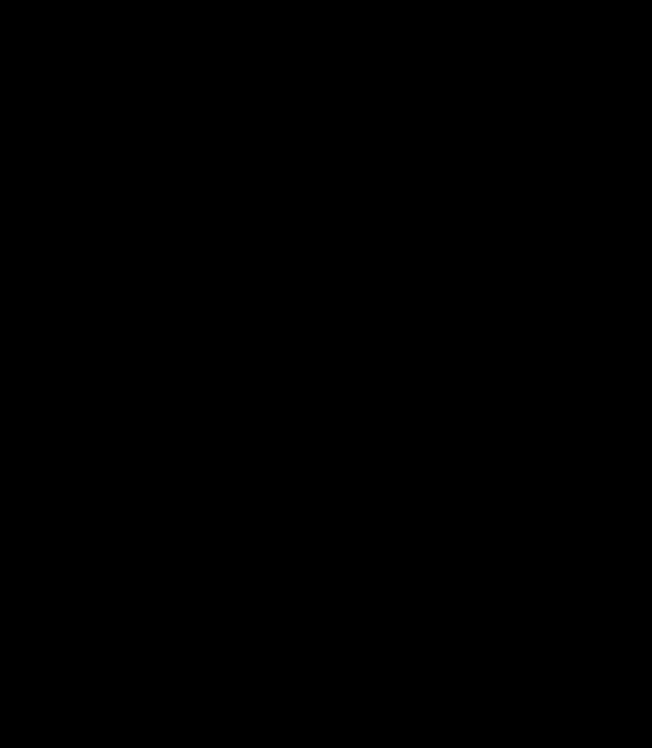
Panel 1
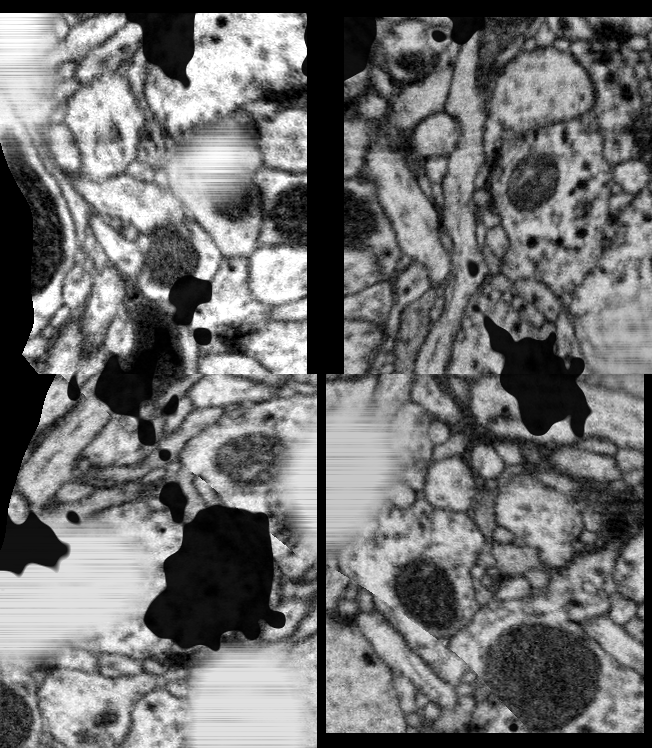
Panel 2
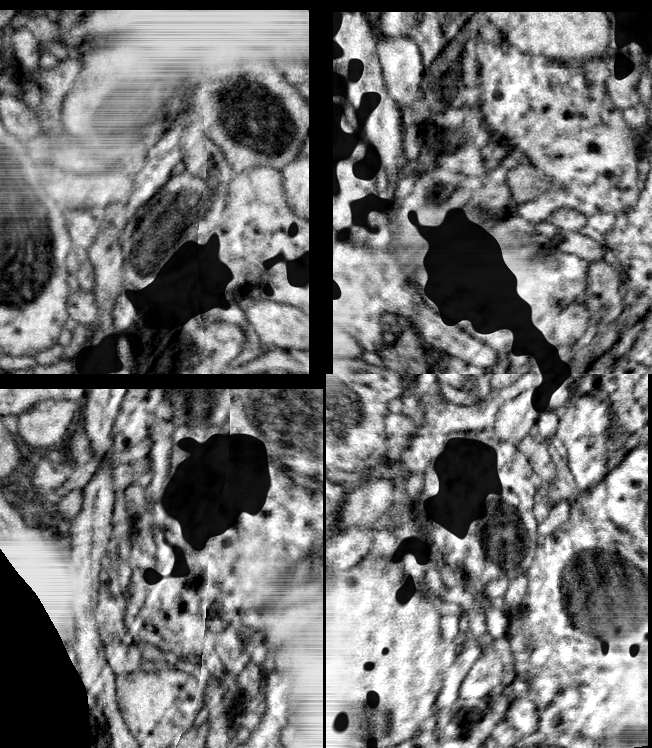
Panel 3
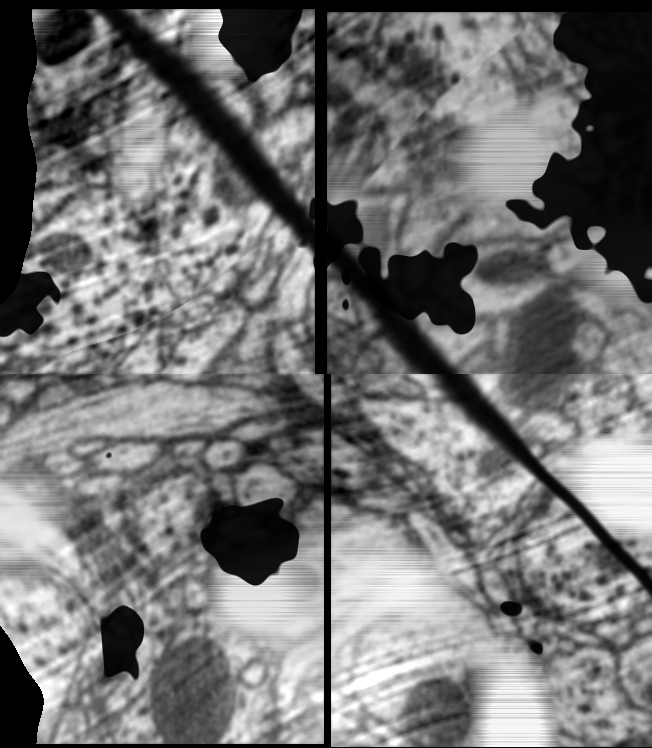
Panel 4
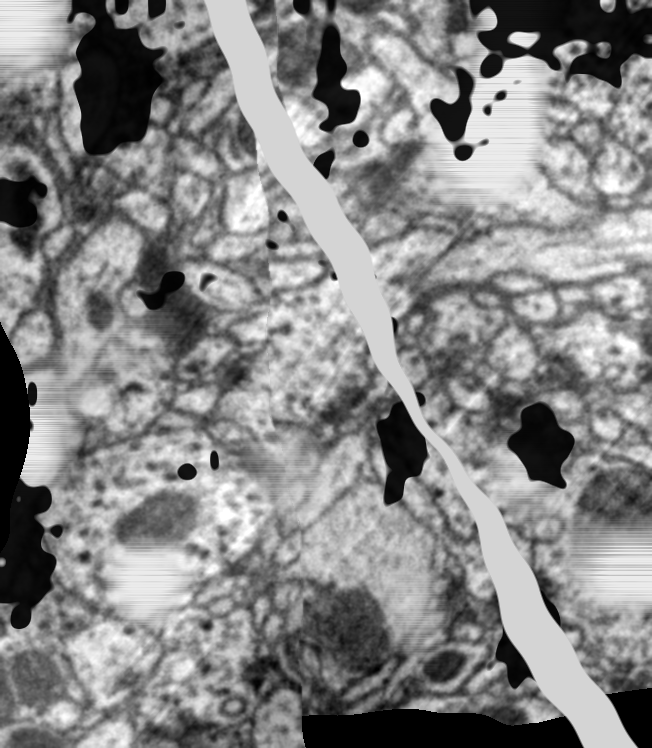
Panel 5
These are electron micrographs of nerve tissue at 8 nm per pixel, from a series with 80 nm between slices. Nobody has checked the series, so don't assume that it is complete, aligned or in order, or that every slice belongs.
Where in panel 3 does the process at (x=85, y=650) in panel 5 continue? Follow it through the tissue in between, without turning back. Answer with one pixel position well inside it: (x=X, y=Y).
(x=166, y=714)

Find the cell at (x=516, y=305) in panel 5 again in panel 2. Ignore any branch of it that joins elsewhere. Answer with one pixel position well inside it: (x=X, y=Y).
(x=484, y=460)

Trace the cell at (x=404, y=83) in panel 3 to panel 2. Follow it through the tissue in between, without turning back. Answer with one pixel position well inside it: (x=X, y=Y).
(x=436, y=137)

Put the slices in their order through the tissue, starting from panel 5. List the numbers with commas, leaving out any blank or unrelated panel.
5, 4, 2, 3

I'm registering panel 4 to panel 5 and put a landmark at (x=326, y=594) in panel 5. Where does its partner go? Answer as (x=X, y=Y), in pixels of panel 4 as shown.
(x=470, y=674)

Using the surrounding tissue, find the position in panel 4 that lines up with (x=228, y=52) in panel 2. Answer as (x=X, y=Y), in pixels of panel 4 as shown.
(x=460, y=39)

